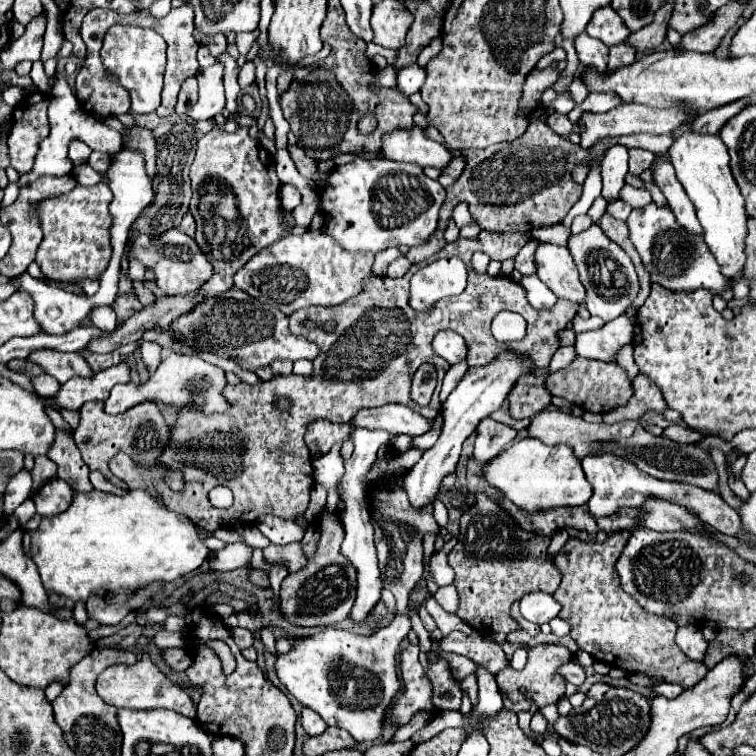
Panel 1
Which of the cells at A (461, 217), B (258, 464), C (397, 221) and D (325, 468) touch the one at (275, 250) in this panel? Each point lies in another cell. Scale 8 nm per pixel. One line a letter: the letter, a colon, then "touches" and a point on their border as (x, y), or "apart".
A: apart
B: touches (332, 305)
C: touches (344, 248)
D: apart

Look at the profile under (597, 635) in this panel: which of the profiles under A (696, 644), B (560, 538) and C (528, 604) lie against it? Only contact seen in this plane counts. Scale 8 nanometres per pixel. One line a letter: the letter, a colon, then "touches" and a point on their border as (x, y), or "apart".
A: touches (683, 652)
B: touches (562, 547)
C: touches (558, 603)

